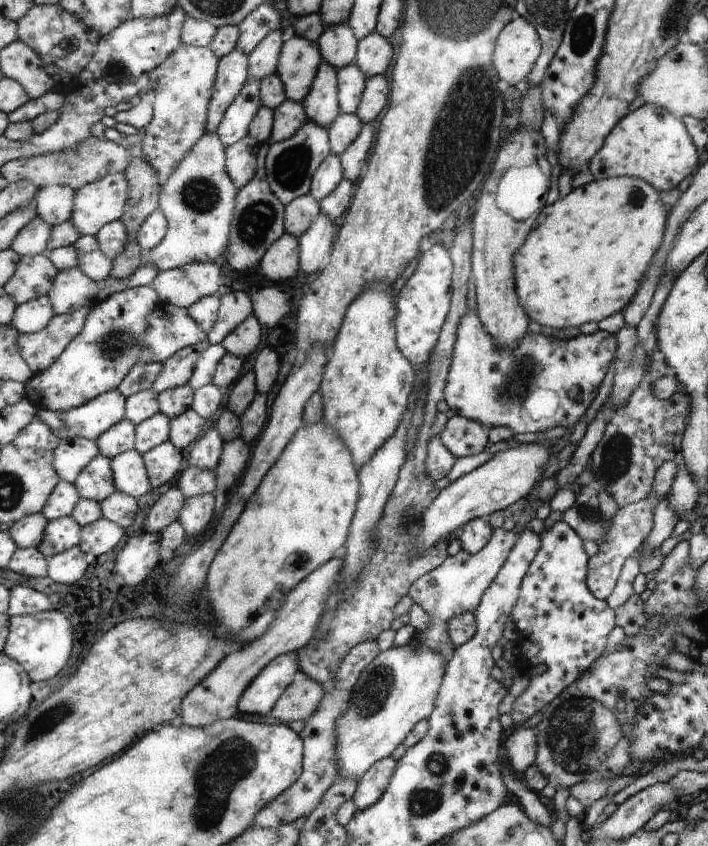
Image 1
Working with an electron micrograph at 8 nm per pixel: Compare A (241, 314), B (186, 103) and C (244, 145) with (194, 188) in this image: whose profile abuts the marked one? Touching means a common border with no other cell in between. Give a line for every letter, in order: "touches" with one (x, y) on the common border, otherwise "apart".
A: apart
B: touches (183, 160)
C: touches (227, 167)

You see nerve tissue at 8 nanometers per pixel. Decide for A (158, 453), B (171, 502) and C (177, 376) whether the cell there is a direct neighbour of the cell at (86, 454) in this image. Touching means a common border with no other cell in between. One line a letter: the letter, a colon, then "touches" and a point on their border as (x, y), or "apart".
A: apart
B: apart
C: apart

